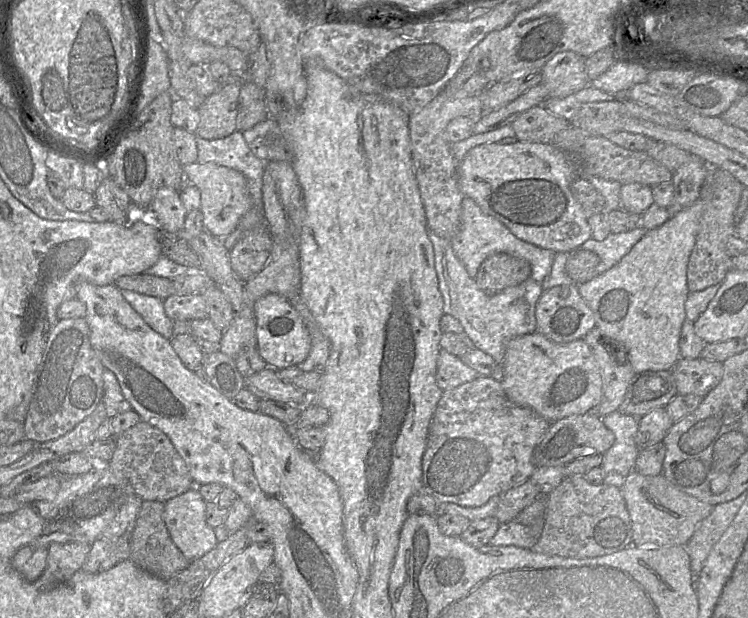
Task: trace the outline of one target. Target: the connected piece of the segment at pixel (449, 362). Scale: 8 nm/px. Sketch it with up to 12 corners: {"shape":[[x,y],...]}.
{"shape":[[440,350],[436,384],[442,391],[474,380],[478,373]]}

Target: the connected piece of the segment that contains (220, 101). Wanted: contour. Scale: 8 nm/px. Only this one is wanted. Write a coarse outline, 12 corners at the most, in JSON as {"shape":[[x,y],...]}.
{"shape":[[242,79],[204,98],[195,134],[221,139],[237,130]]}

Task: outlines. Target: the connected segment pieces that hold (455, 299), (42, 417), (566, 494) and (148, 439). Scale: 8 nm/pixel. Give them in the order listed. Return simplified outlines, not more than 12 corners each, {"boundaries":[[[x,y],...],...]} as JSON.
{"boundaries":[[[432,232],[443,314],[502,366],[537,331],[544,291],[529,277],[487,294]],[[83,318],[60,319],[34,374],[24,434],[55,440],[103,396]],[[566,476],[531,550],[592,558],[632,545],[620,488]],[[139,419],[107,466],[143,501],[193,487],[160,429]]]}

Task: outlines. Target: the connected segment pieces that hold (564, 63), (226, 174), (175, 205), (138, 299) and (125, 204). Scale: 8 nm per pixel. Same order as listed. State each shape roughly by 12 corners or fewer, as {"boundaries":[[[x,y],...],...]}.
{"boundaries":[[[555,54],[541,68],[550,98],[589,85],[585,58]],[[183,165],[201,193],[205,231],[230,235],[251,208],[244,175]],[[160,188],[146,219],[180,233],[186,211],[179,192]],[[128,290],[121,295],[154,331],[174,335],[163,299]],[[106,177],[94,192],[96,205],[108,221],[128,220],[131,201]]]}

